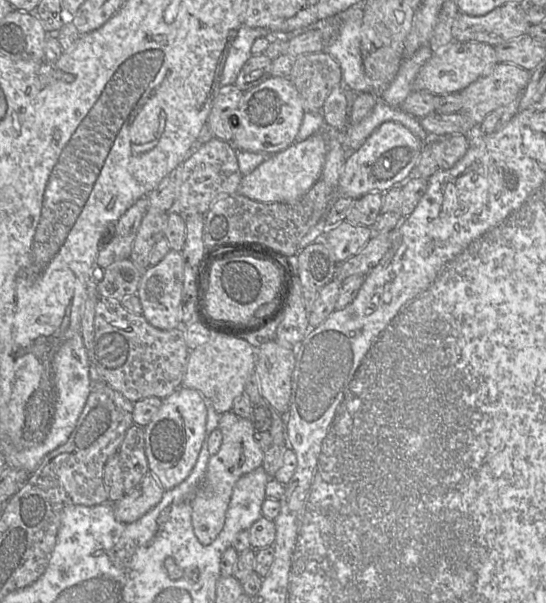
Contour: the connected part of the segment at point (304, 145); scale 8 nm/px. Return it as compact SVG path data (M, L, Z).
M324 128L309 138L294 142L288 148L272 154L250 174L242 177L238 193L263 203L294 204L321 179L328 151L328 133Z

